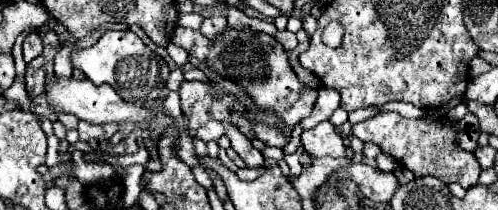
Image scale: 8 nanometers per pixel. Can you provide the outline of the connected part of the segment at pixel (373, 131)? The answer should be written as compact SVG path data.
M382 112L352 126L352 132L362 142L378 144L382 152L390 154L398 164L412 170L416 178L430 174L446 184L458 182L466 190L478 182L478 174L482 168L472 152L464 152L456 146L456 122L430 122L424 118L408 120L398 112Z

